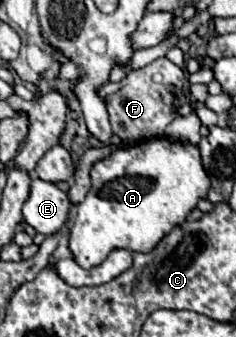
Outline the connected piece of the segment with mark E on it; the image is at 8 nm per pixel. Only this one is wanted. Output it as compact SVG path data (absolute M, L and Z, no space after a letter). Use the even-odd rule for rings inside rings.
M32 177L30 195L22 207L24 221L42 235L60 231L68 221L70 199L54 183Z

